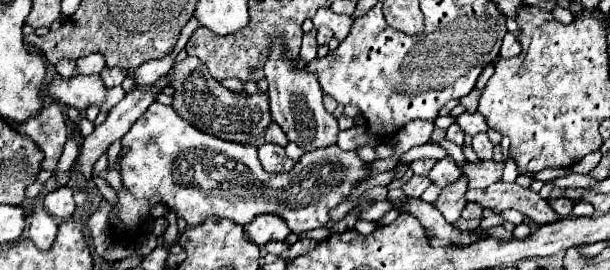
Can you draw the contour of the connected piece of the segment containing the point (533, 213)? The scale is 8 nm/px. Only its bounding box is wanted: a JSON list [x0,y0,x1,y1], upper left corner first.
[465,181,561,225]

